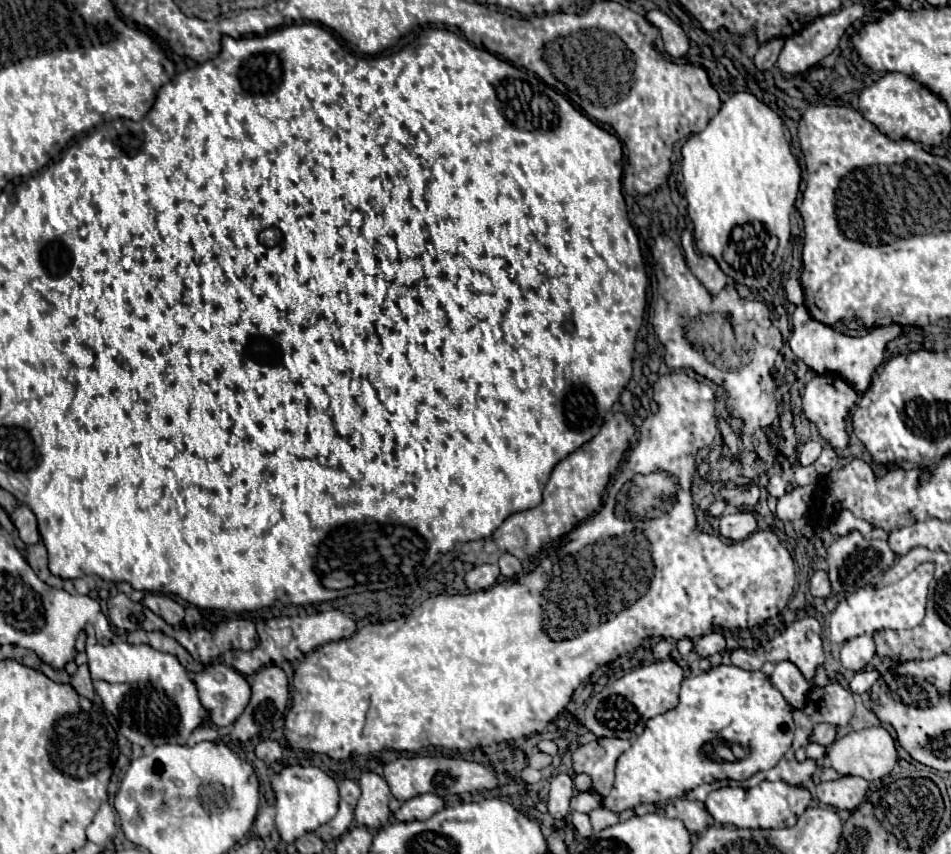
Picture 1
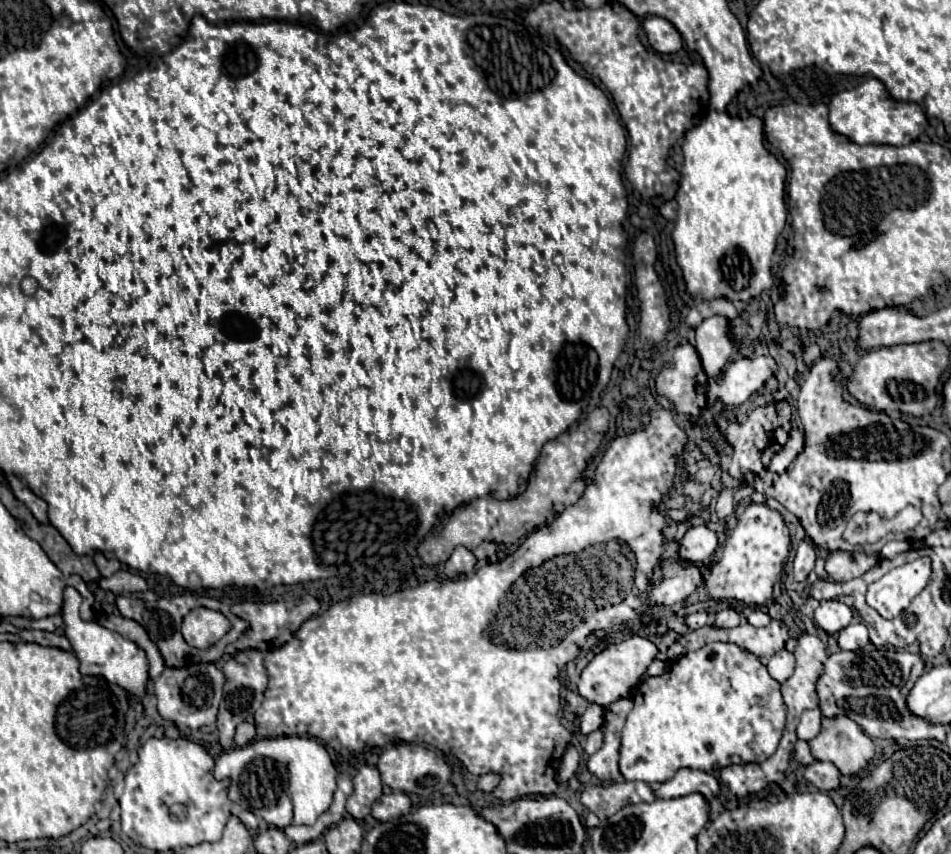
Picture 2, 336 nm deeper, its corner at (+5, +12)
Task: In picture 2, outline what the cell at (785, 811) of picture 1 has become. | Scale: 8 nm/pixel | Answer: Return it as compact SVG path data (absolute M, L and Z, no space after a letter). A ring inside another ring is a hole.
M680 769L676 775L664 783L652 785L654 795L660 799L674 799L674 797L684 797L690 793L702 793L706 799L718 795L720 783L716 777L704 773L704 771L694 771L694 769Z

